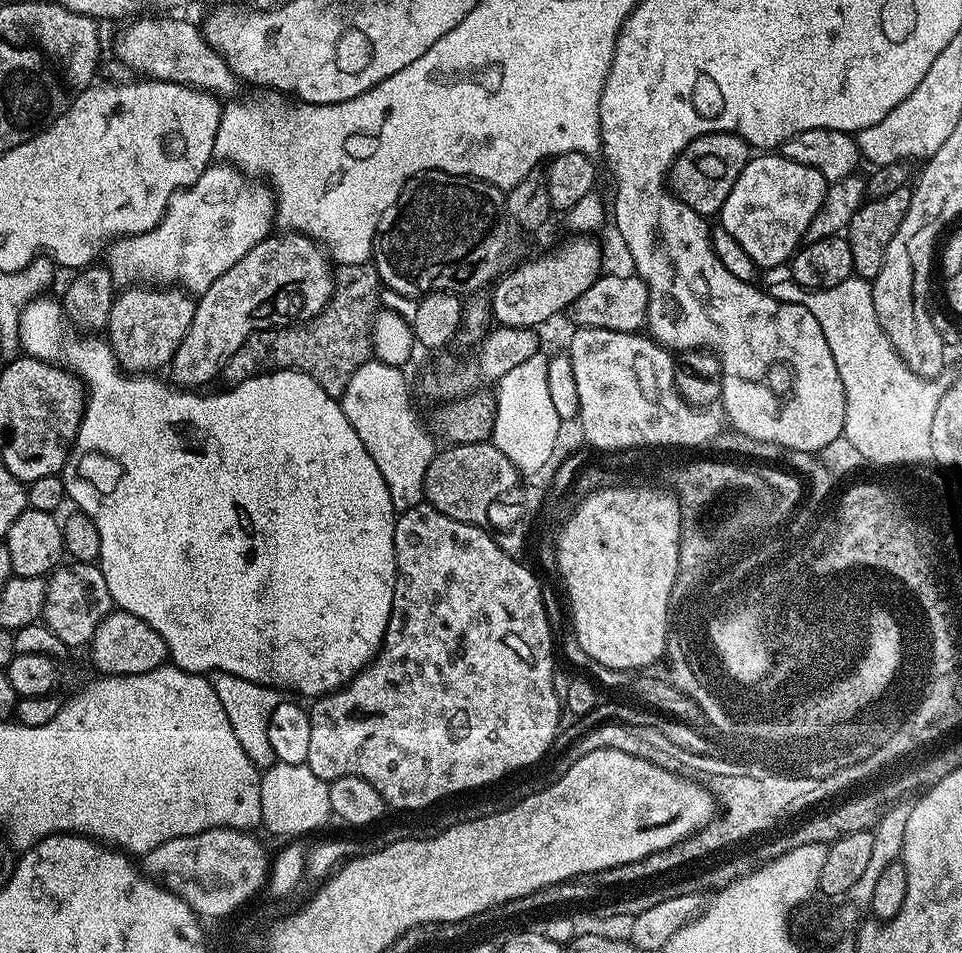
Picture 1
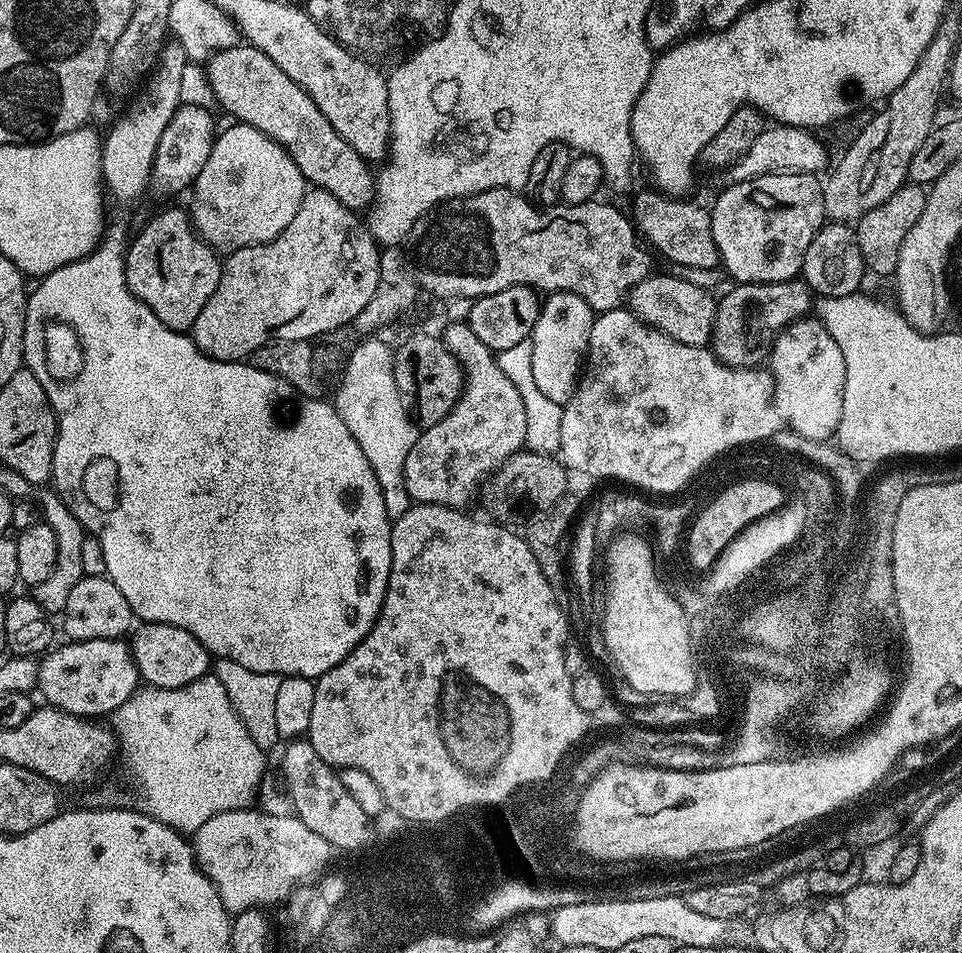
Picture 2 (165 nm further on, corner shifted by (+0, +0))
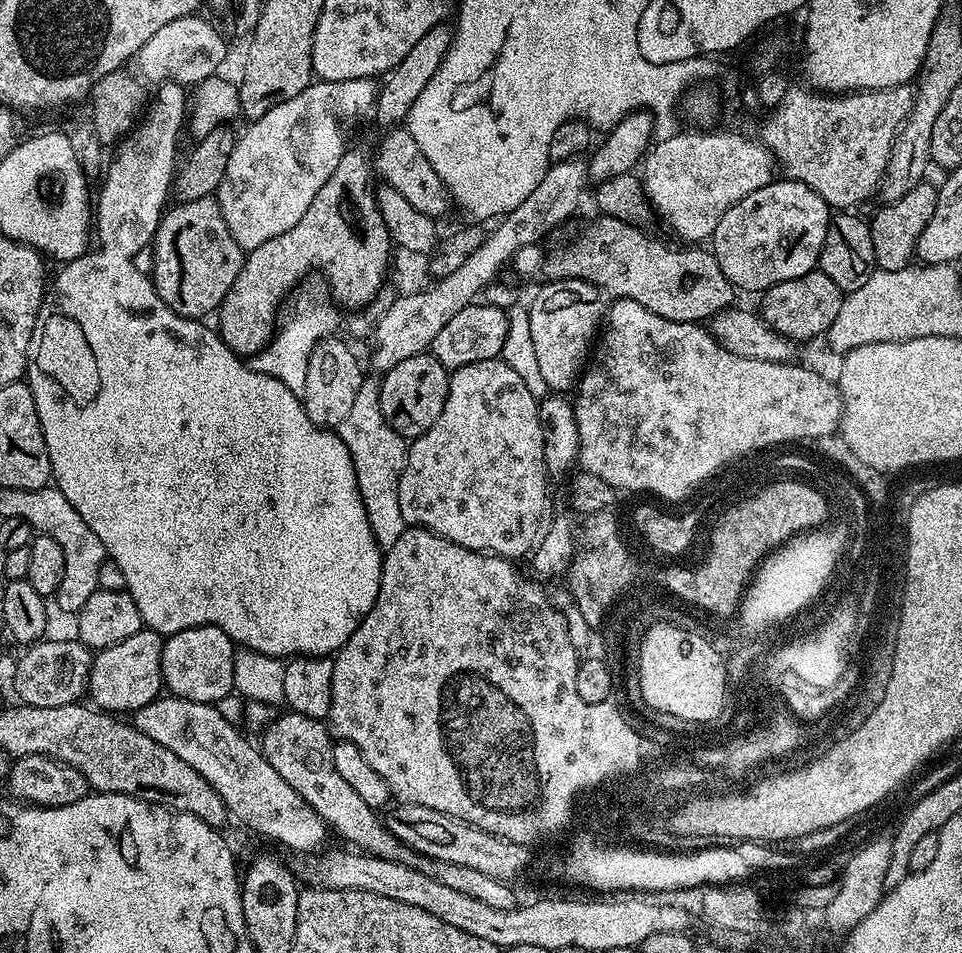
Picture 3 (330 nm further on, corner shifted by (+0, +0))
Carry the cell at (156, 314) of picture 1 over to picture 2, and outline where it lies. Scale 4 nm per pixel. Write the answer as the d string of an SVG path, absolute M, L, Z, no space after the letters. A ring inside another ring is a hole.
M180 208L160 212L140 233L131 237L124 253L124 273L128 288L142 303L150 306L166 326L187 333L210 294L218 287L222 267L215 248L205 242L192 226L189 213Z

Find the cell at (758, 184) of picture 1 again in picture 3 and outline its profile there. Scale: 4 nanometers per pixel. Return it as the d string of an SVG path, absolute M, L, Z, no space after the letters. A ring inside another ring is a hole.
M776 178L771 184L762 186L762 190L746 194L742 202L738 202L733 208L726 210L726 214L722 214L714 234L710 237L710 251L716 257L718 266L722 266L722 274L726 274L733 289L745 288L748 292L760 294L778 282L802 278L802 274L813 271L819 265L829 219L828 204L821 196L814 194L810 186L797 180Z

